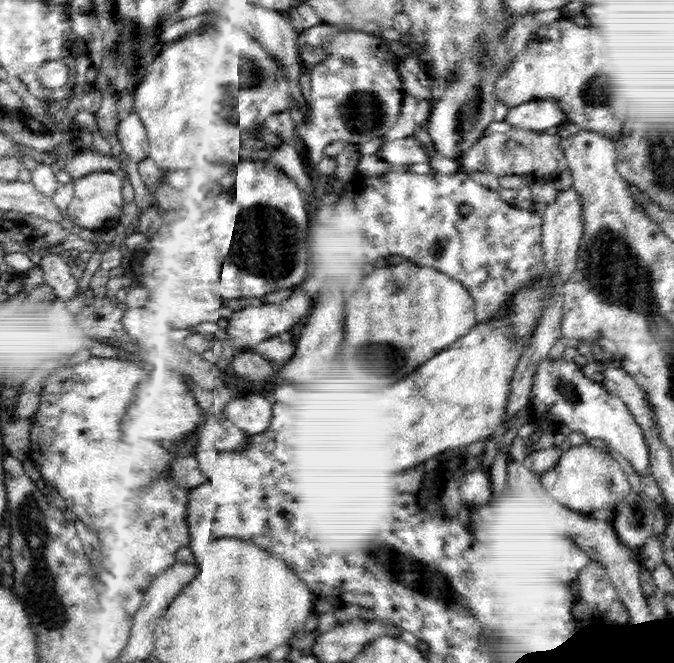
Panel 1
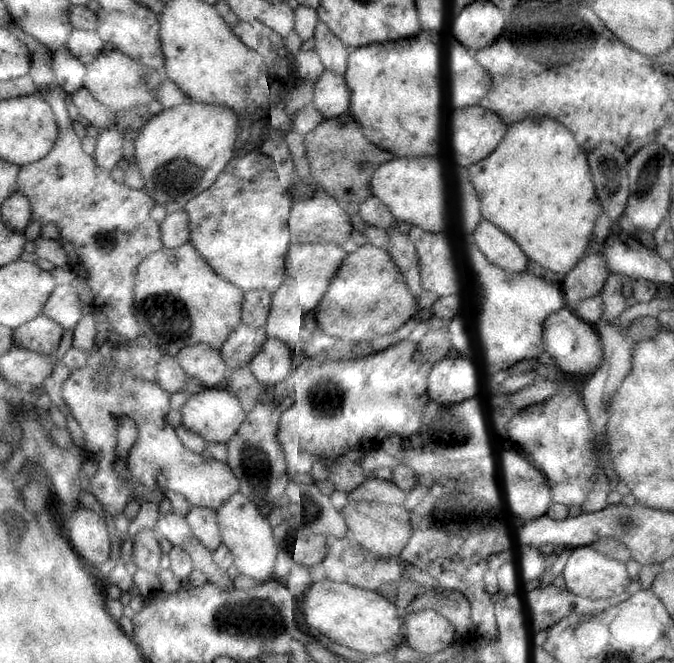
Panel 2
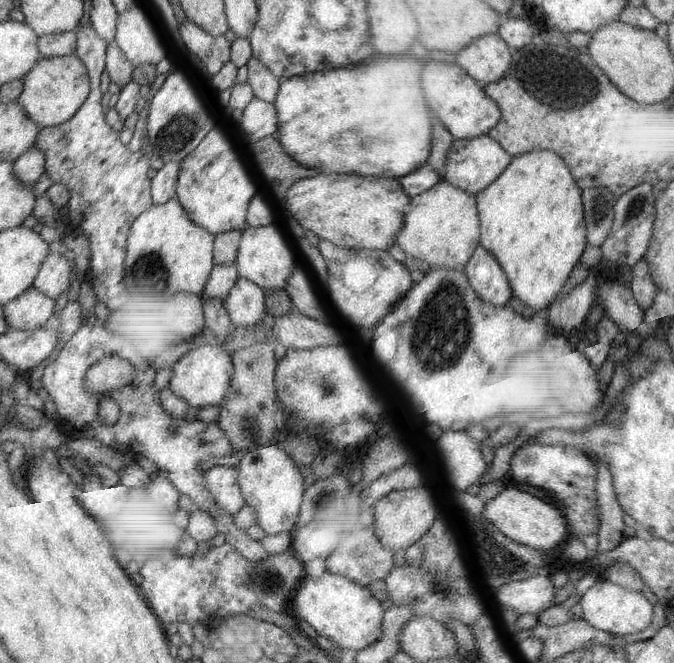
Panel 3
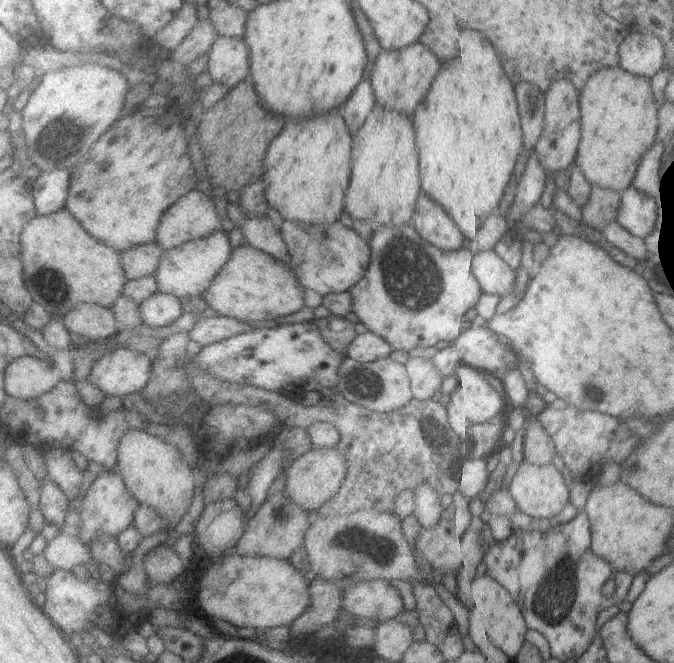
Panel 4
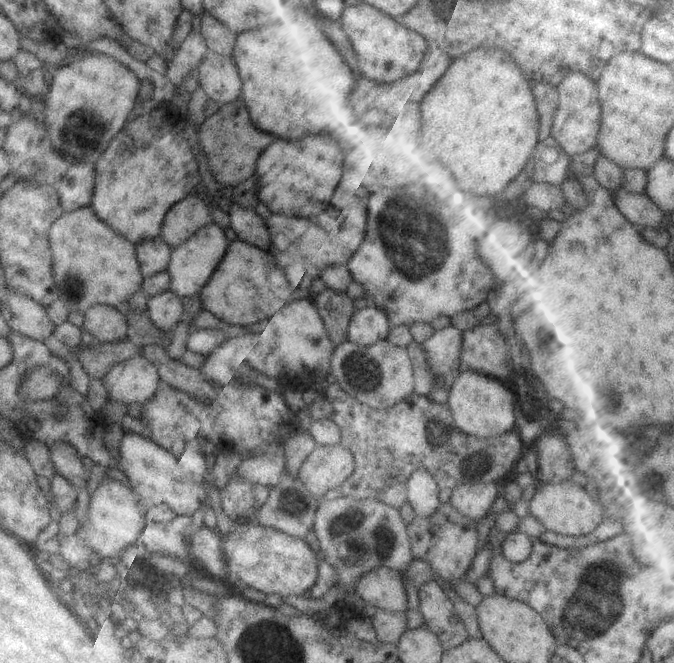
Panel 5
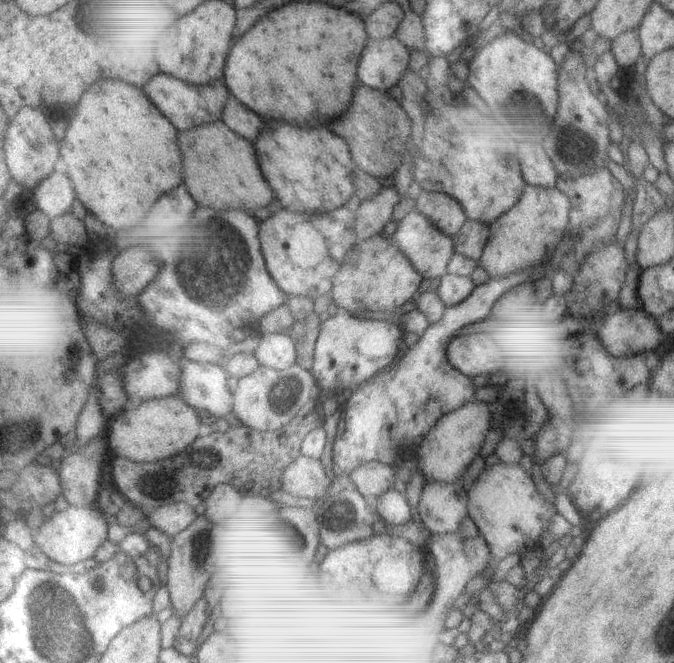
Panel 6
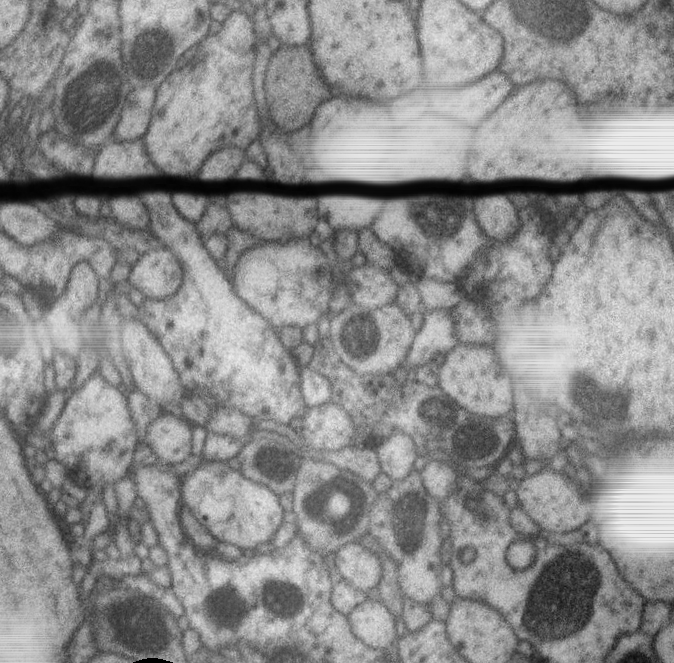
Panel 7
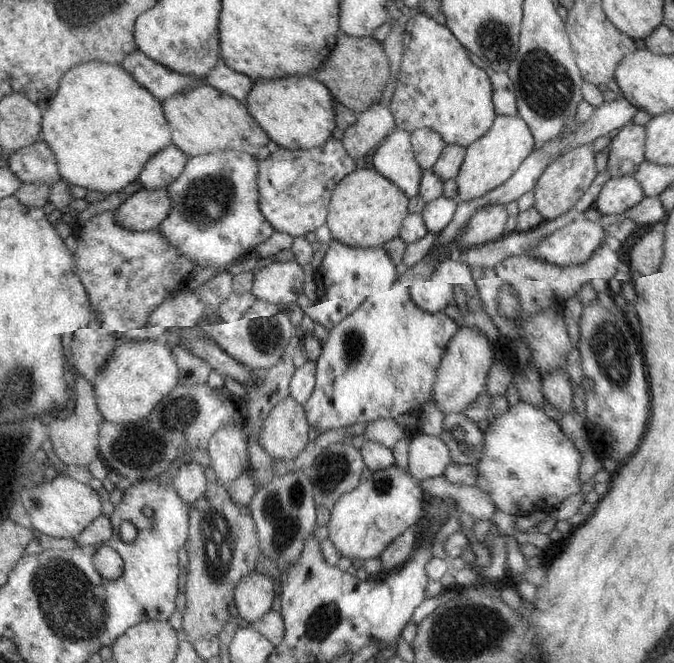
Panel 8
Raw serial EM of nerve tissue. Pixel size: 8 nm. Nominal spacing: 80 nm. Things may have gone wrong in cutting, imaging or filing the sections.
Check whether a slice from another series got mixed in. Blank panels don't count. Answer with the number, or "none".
1

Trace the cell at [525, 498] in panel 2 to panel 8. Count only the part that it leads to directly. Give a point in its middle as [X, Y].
[138, 375]

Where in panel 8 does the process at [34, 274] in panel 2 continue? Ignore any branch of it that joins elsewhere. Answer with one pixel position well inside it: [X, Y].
[673, 136]

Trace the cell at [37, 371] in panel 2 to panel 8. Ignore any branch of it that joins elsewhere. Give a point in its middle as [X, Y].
[571, 244]

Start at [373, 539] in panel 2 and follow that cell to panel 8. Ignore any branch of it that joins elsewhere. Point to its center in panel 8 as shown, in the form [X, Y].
[289, 429]

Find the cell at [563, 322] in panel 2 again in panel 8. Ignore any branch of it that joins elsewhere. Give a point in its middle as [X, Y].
[144, 212]

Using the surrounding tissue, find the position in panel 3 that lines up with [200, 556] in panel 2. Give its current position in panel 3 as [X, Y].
[220, 514]

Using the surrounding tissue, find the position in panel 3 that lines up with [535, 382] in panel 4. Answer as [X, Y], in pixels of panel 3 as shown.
[613, 509]

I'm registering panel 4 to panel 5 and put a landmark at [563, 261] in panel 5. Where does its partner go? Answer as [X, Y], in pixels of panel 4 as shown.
[546, 278]

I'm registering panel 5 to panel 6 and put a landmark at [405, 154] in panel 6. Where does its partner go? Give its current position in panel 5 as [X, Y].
[210, 161]

